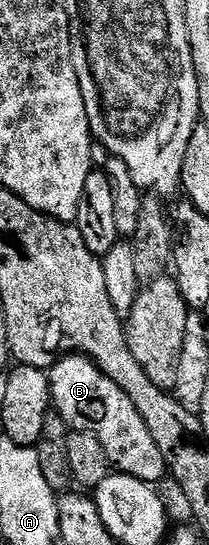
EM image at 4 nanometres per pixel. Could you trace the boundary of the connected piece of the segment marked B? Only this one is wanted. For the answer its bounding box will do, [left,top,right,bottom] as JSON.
[47,354,166,486]

